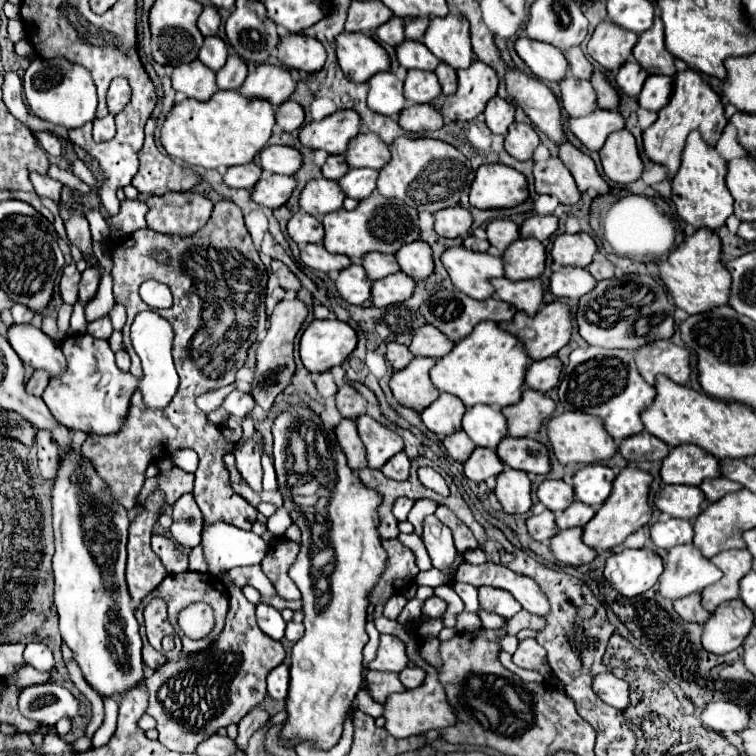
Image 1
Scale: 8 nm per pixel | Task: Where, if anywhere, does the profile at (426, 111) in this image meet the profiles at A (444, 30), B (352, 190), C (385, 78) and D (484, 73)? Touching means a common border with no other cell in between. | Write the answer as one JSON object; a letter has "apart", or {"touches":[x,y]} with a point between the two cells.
{"A":"apart","B":"apart","C":{"touches":[401,110]},"D":{"touches":[441,112]}}

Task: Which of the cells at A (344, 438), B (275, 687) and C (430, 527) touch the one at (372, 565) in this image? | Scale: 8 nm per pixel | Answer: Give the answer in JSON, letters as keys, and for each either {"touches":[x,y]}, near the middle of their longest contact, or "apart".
{"A":{"touches":[345,457]},"B":{"touches":[289,683]},"C":"apart"}

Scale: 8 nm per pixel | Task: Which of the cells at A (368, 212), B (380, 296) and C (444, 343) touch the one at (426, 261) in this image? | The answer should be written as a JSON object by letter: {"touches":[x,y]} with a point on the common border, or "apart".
{"A":{"touches":[405,244]},"B":{"touches":[409,275]},"C":"apart"}

